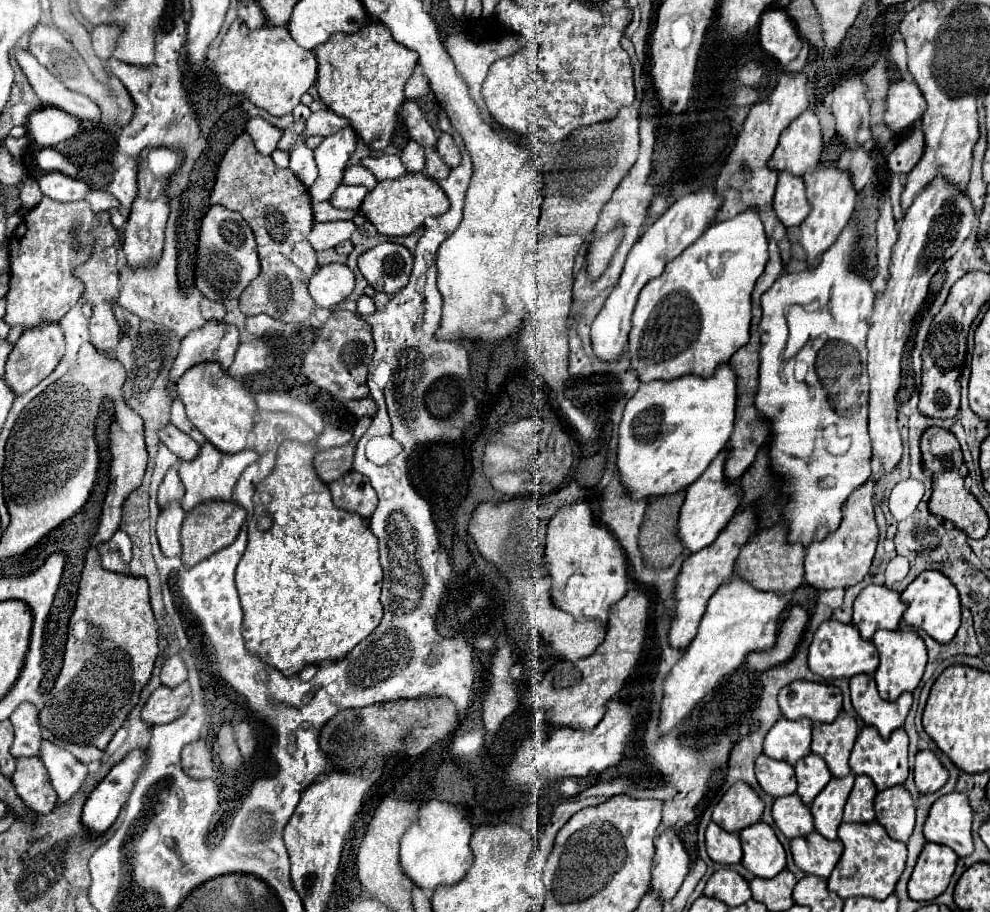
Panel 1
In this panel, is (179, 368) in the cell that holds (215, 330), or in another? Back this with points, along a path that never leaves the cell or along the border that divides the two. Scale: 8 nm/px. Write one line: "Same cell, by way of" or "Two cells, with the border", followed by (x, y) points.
Same cell, by way of (193, 345)

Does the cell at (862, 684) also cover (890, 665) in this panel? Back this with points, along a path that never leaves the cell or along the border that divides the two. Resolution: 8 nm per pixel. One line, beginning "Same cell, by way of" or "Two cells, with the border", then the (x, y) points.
Two cells, with the border (874, 674), (879, 694), (885, 700), (895, 701), (897, 700), (897, 698), (899, 698), (899, 696), (901, 696), (901, 694), (907, 692), (911, 693)

